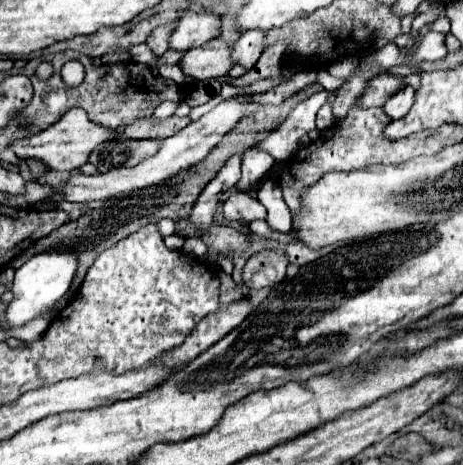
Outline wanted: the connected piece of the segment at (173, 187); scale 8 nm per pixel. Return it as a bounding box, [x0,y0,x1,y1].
[33,131,257,293]

